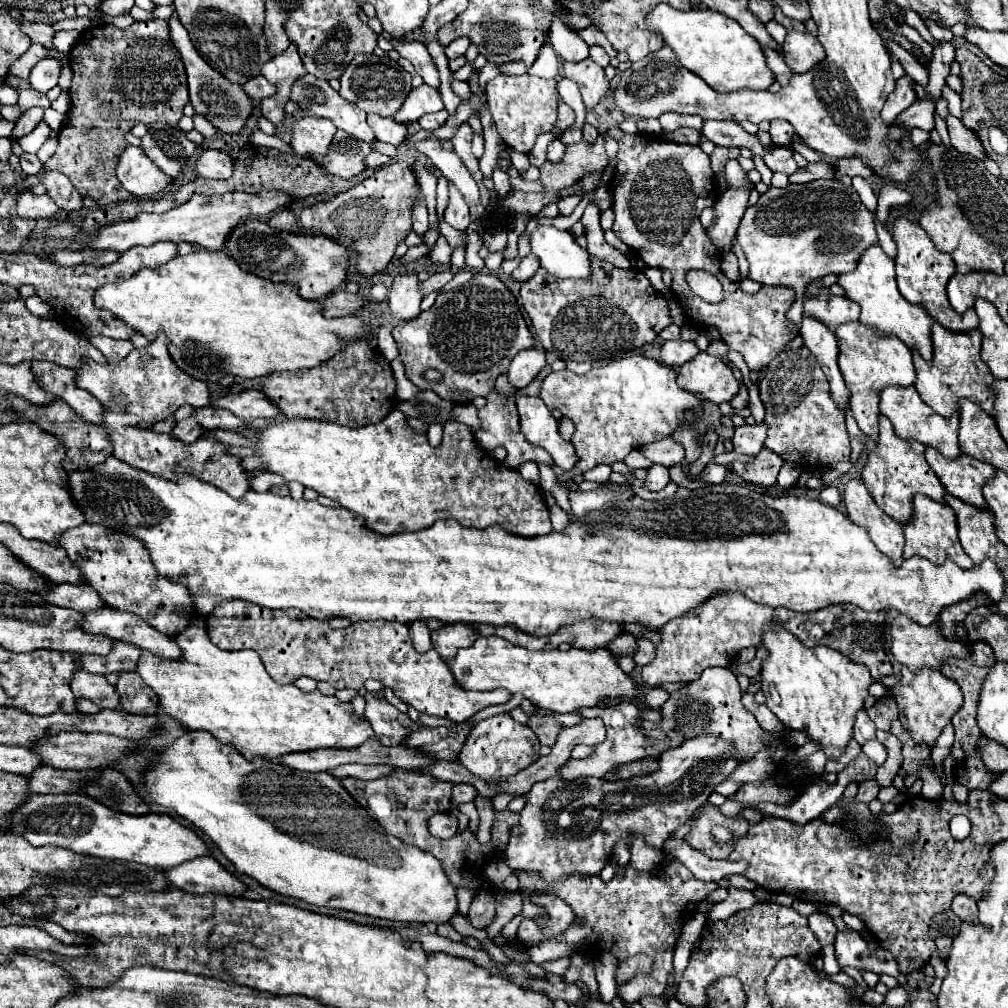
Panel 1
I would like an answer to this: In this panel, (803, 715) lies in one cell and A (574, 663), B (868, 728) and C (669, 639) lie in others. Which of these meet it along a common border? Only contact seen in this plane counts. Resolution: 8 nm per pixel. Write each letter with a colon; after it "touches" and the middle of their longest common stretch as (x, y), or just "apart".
A: apart
B: touches (854, 721)
C: touches (762, 631)

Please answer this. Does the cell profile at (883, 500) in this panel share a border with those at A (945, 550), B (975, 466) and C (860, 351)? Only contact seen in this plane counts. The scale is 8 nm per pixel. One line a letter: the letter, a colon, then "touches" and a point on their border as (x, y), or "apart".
A: touches (913, 504)
B: touches (934, 471)
C: touches (878, 428)

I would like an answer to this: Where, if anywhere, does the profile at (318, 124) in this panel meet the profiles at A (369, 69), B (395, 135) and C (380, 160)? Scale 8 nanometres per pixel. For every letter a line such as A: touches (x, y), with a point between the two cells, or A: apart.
A: apart
B: apart
C: apart

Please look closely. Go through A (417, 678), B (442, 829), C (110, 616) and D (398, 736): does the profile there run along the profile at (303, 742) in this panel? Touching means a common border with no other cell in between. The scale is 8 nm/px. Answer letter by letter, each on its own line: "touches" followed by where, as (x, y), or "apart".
A: touches (243, 649)
B: apart
C: touches (165, 657)
D: touches (370, 725)

